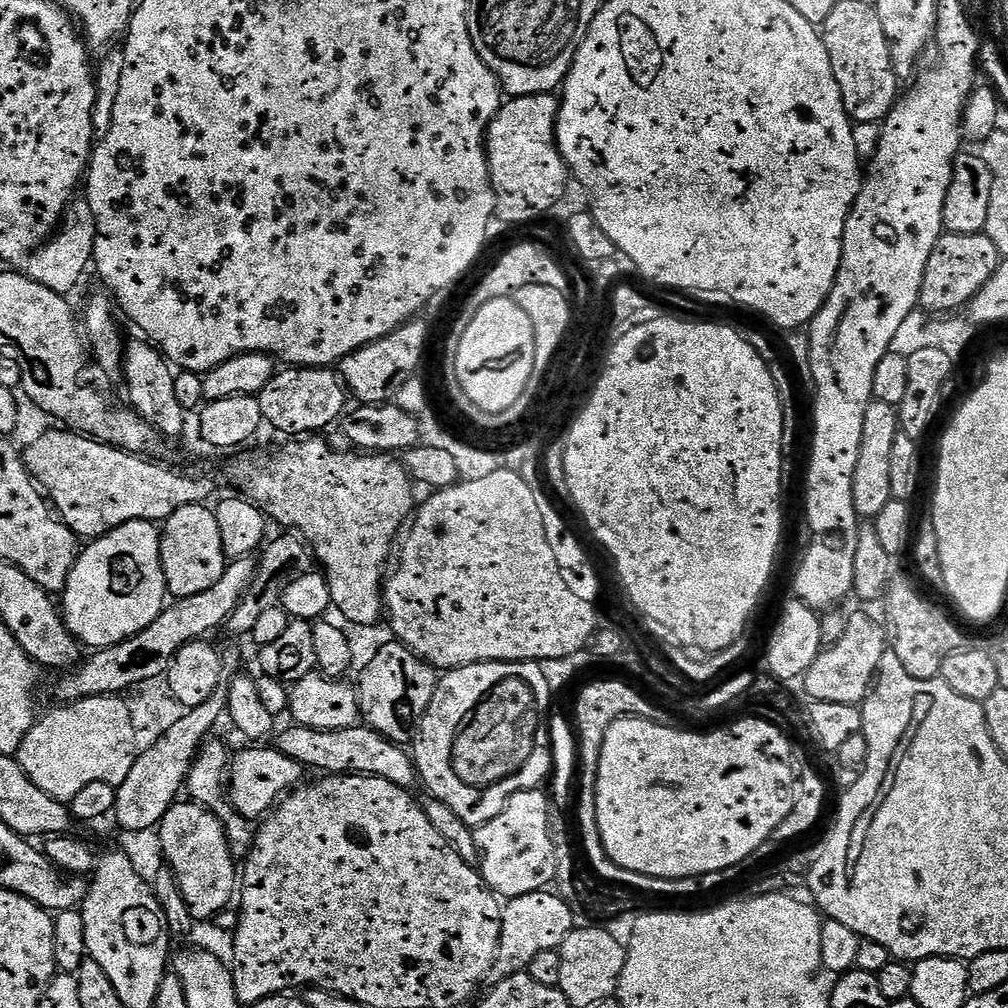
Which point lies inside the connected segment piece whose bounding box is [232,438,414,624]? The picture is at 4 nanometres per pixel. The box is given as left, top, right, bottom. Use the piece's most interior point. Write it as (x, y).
(349, 506)

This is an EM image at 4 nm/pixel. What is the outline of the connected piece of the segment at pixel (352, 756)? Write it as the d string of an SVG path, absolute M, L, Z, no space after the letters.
M291 726L280 736L278 747L282 754L294 758L306 770L317 768L320 774L334 776L346 776L352 773L361 776L377 776L386 778L386 782L394 782L394 786L415 789L418 784L416 761L408 756L403 747L387 740L382 734L378 734L373 728L357 726L346 730L314 730L313 728L301 728Z

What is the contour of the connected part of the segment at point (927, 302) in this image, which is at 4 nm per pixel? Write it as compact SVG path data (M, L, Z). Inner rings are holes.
M944 232L938 238L934 250L930 250L930 262L926 262L926 274L922 274L922 290L919 307L925 313L952 314L967 305L990 282L1002 259L998 248L984 232L978 234L954 234Z

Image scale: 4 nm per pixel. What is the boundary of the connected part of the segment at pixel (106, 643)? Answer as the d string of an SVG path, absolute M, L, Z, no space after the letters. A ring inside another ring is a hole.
M153 521L126 522L104 536L95 537L89 543L92 545L77 555L62 593L62 615L68 629L85 649L99 650L126 642L126 638L134 638L134 634L146 630L146 626L150 626L150 622L154 622L154 618L164 611L164 596L169 595L169 590L160 557L161 535L161 529Z

